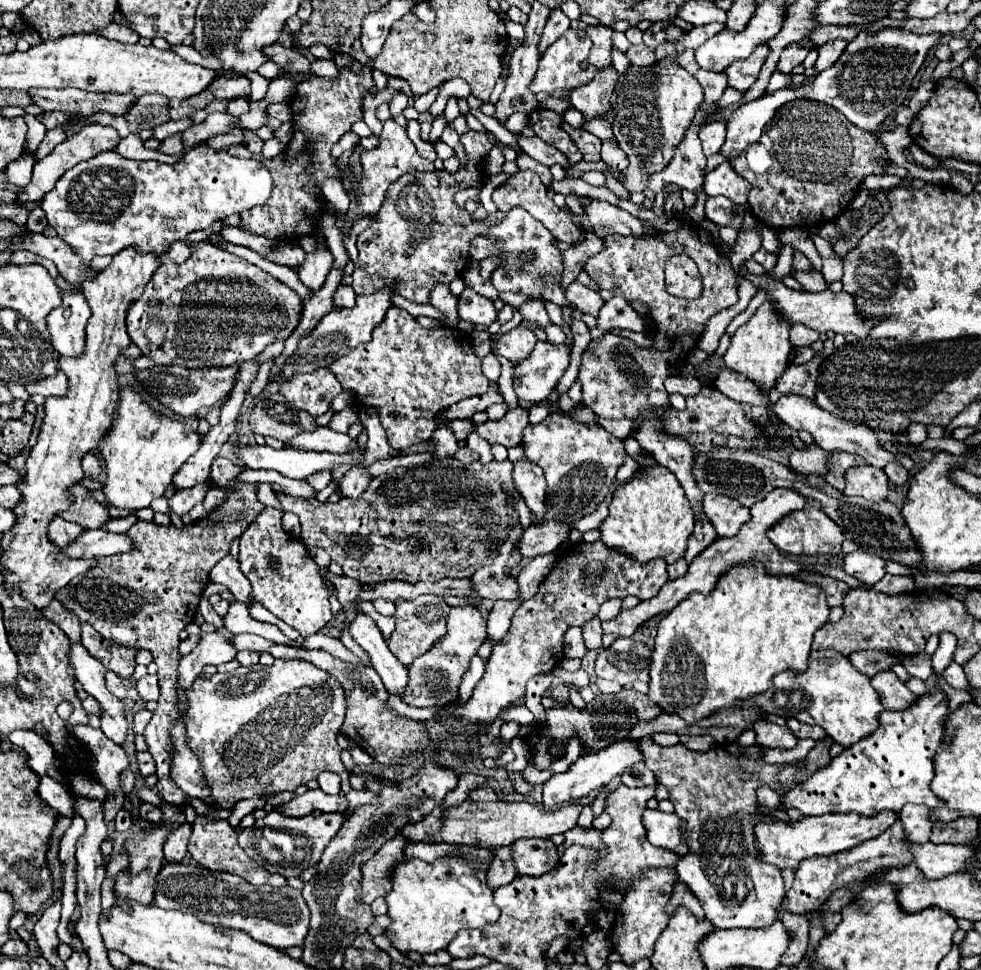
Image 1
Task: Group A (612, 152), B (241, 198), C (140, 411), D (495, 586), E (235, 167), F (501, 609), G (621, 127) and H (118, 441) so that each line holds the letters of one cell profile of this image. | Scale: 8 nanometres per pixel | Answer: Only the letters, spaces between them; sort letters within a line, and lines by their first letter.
A
B E
C H
D
F
G

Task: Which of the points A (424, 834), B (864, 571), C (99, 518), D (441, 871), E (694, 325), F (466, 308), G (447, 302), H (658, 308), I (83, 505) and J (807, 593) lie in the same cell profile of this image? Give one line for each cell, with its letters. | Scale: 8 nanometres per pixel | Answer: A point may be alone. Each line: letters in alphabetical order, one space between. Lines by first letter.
A
B
C I
D
E H
F
G
J

